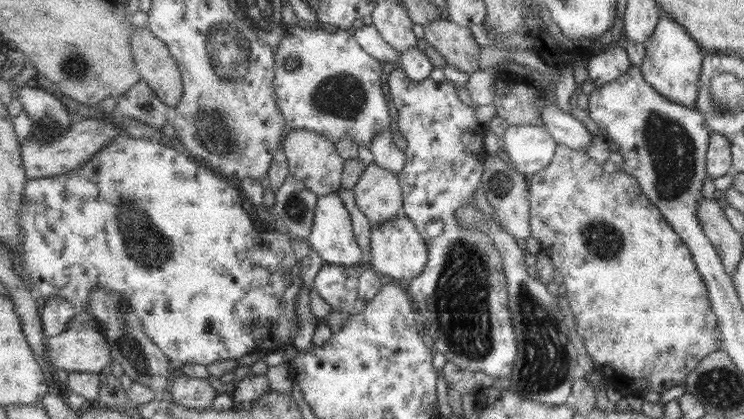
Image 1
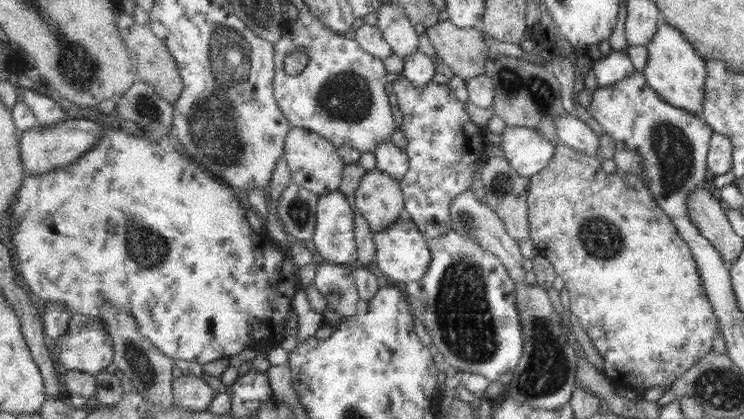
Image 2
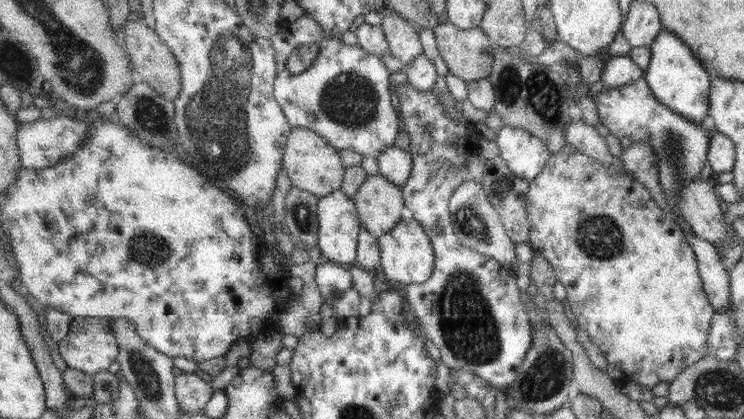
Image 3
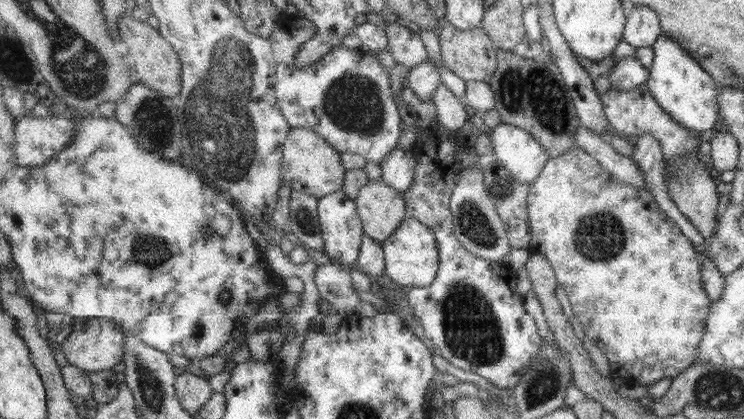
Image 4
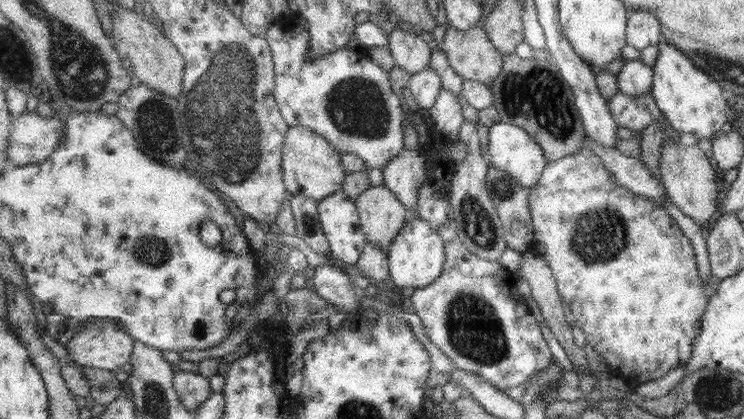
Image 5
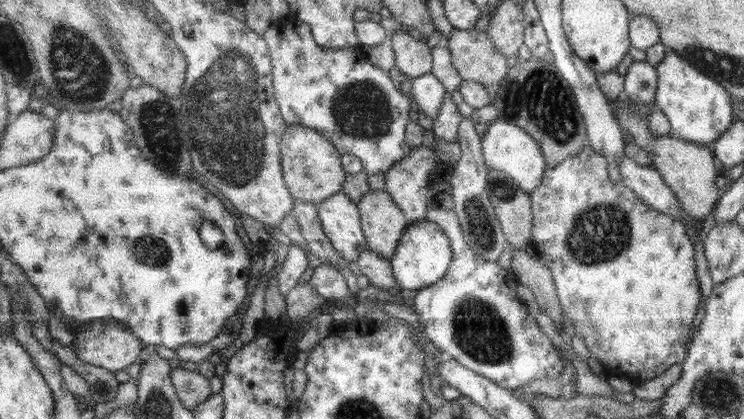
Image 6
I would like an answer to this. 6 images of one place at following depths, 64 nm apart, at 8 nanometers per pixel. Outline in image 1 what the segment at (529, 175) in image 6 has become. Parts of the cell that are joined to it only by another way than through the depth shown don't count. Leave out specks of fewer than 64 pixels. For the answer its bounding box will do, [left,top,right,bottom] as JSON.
[502,125,553,175]

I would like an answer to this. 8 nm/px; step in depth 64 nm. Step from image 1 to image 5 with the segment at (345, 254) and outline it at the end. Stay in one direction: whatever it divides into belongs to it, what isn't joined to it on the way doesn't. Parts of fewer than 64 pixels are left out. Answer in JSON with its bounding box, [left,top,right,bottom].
[318,191,368,270]

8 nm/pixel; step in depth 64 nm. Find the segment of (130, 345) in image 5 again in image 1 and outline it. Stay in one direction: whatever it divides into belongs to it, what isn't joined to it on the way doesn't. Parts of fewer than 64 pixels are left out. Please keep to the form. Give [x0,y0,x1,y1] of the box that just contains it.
[47,330,113,374]

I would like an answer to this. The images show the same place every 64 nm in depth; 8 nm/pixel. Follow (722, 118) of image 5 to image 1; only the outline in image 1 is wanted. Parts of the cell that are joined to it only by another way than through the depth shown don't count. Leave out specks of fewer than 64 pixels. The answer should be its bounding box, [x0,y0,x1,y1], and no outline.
[639,12,703,110]

